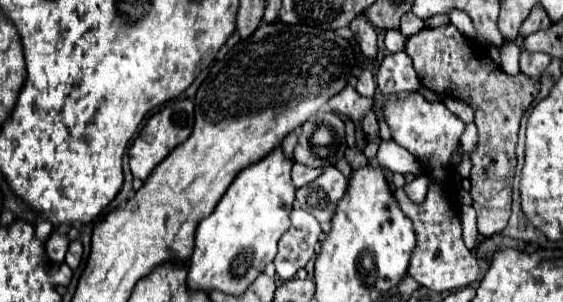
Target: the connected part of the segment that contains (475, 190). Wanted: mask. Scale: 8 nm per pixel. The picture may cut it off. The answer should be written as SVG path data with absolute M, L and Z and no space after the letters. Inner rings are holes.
M442 25L436 29L424 27L410 35L404 45L406 55L412 59L420 83L426 89L446 89L446 95L466 101L476 115L476 127L480 133L478 145L472 151L472 199L478 213L478 231L484 237L502 233L510 219L512 203L512 179L516 167L516 141L520 119L532 105L540 91L538 79L526 75L510 77L486 55L486 47L476 45L474 39L464 37L454 25Z

